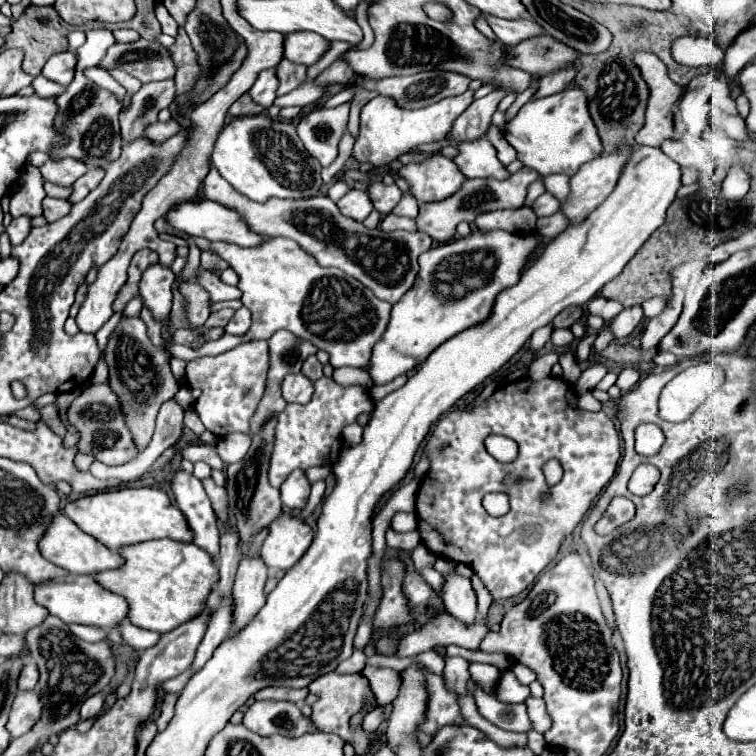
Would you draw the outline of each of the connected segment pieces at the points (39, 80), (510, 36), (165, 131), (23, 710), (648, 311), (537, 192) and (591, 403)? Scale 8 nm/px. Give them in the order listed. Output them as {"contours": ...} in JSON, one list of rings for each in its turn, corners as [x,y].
{"contours":[[[[41,74],[33,80],[33,88],[35,88],[35,92],[37,92],[39,96],[43,96],[43,98],[57,98],[57,96],[61,96],[61,94],[65,92],[65,86],[59,86],[59,84],[47,80],[47,78],[41,76]]],[[[487,16],[487,22],[489,22],[491,30],[495,32],[497,40],[501,40],[505,46],[515,46],[523,40],[529,40],[529,38],[543,34],[543,28],[529,18],[503,20],[503,18],[497,18],[497,16]]],[[[171,118],[169,122],[155,122],[155,124],[149,124],[145,136],[161,144],[161,142],[167,140],[169,136],[173,136],[175,132],[179,132],[179,122],[177,122],[175,118]]],[[[19,690],[19,694],[13,700],[7,730],[13,738],[23,736],[33,728],[33,724],[39,722],[39,716],[43,714],[43,702],[39,700],[39,690]]],[[[651,298],[645,302],[645,318],[655,318],[665,308],[665,298]]],[[[539,178],[539,180],[535,180],[535,182],[531,182],[529,184],[529,192],[527,192],[527,206],[531,206],[533,204],[533,200],[535,200],[535,196],[541,196],[545,192],[545,186],[543,186],[543,178]]],[[[591,392],[581,394],[579,400],[577,400],[577,406],[579,406],[581,410],[591,410],[591,412],[599,412],[599,410],[601,410],[601,402],[599,402],[597,398],[593,398]]]]}

